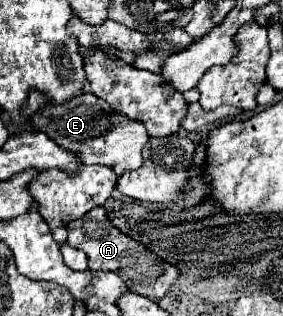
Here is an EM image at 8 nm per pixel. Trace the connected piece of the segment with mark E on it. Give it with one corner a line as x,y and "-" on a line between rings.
86,93
72,97
70,101
62,105
46,105
38,113
32,115
30,125
36,131
46,133
52,141
56,141
62,149
72,149
72,153
78,153
82,157
84,165
106,165
116,171
116,175
122,175
122,171
138,169
142,165
142,147
148,141
146,129
138,121
130,121
128,117
118,117
112,113
106,101
100,101
98,97
88,97

